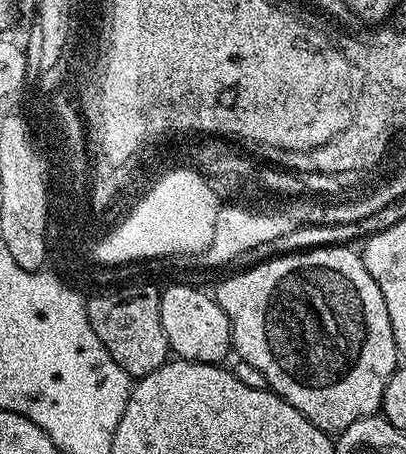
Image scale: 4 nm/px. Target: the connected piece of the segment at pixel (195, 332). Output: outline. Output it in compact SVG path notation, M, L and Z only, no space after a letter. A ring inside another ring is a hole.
M183 284L179 289L168 288L164 292L160 324L164 324L164 336L168 336L170 349L179 359L218 364L226 353L231 353L230 321L224 308L220 308L217 297L210 295L209 298L204 291L190 284Z

